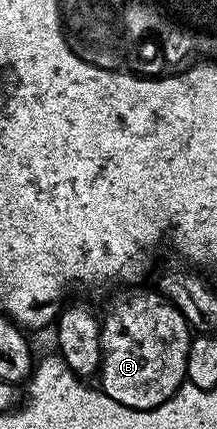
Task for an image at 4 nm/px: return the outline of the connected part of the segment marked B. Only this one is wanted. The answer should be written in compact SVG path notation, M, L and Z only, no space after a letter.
M157 290L126 291L110 303L100 319L102 365L100 389L112 401L151 411L168 401L186 382L192 328L180 309Z

